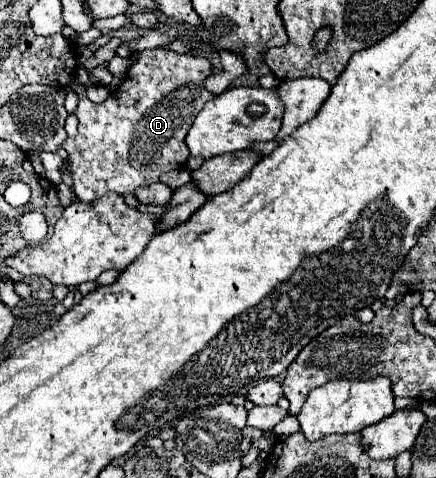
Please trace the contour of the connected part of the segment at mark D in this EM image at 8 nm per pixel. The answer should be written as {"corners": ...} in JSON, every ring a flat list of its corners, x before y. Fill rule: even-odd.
{"corners":[[155,48,139,54,139,60,127,70,125,82,113,90,105,102,93,104,85,96,85,86,79,86,79,106,75,112,79,120,79,134,75,138,67,138,63,144,69,152,75,196,81,202,93,202,109,192,133,194,139,186,157,182,161,174,185,168,189,156,185,136,203,104,215,98,215,94,205,88,205,76,209,74,213,74,213,64,205,56,177,54,167,48]]}

